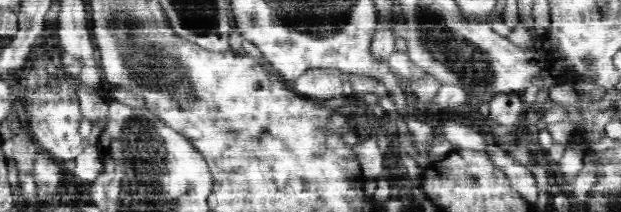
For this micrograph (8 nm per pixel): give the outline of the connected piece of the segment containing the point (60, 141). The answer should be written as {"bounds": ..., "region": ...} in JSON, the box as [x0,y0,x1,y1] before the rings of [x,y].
{"bounds":[28,80,84,160],"region":[[[64,80],[62,86],[38,86],[38,94],[28,96],[28,114],[30,114],[30,126],[34,138],[38,144],[48,152],[47,156],[54,156],[55,160],[75,160],[84,149],[82,137],[78,133],[83,115],[76,90]]]}

